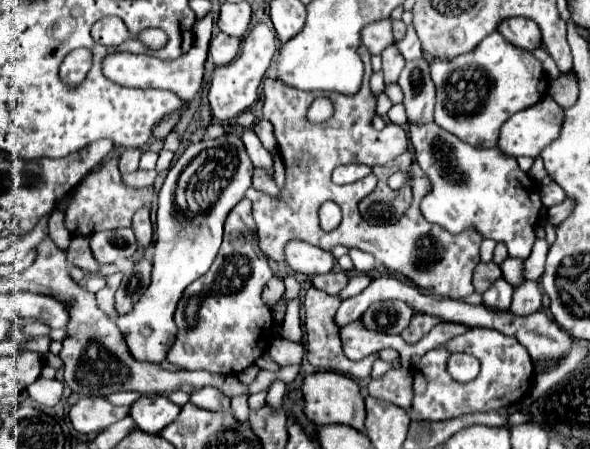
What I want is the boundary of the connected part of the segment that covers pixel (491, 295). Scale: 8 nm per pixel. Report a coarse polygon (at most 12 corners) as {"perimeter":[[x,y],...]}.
{"perimeter":[[504,279],[492,283],[482,305],[508,311],[512,287]]}

